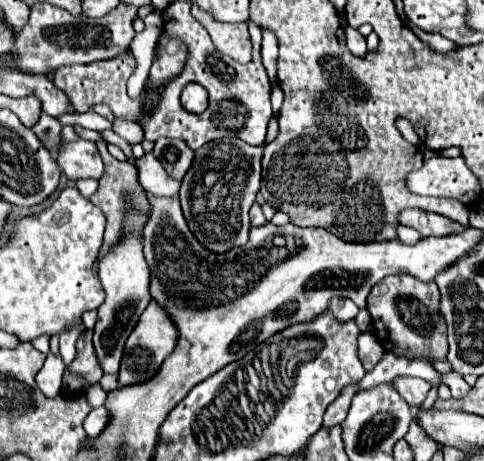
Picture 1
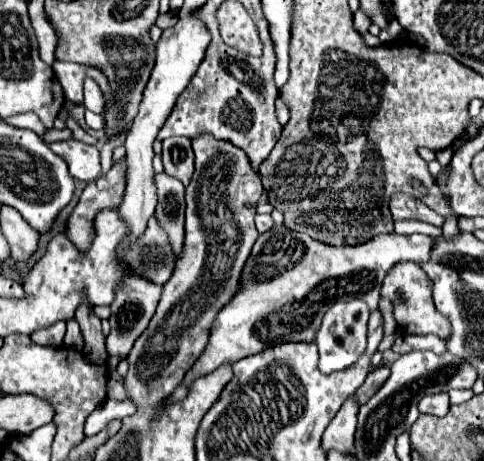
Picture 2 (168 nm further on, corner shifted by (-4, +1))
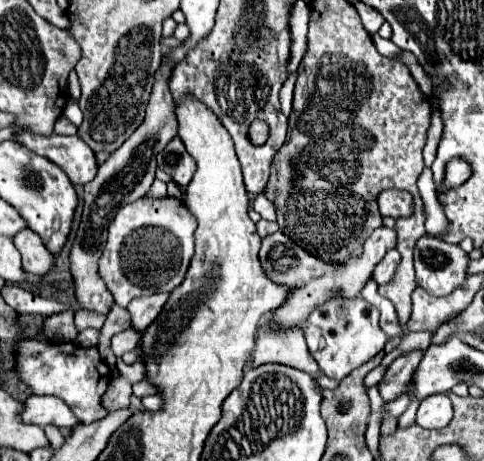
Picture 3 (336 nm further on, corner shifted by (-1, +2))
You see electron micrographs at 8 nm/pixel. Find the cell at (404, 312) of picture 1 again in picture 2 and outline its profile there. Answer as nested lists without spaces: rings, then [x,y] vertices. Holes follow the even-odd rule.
[[[398,263],[392,267],[392,271],[386,275],[384,285],[382,285],[382,297],[388,299],[394,305],[394,319],[398,327],[406,335],[438,335],[440,339],[448,337],[448,321],[444,315],[436,311],[436,305],[432,303],[432,287],[430,287],[430,277],[422,271],[420,265],[416,263]]]

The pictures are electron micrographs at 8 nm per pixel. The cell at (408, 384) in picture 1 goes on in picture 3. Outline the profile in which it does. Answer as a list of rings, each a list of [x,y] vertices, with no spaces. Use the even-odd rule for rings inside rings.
[[[433,394],[425,398],[417,410],[417,424],[427,430],[445,428],[451,422],[451,418],[453,418],[453,408],[447,394]]]

